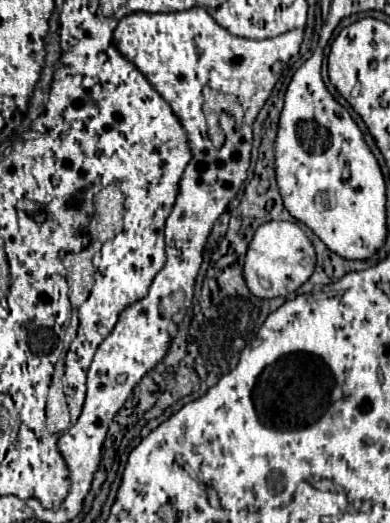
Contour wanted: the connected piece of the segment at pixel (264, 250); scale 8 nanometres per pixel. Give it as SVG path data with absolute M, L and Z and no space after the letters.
M272 220L262 224L244 258L244 280L248 290L258 298L278 298L296 292L310 276L314 264L314 250L304 230L294 222Z

